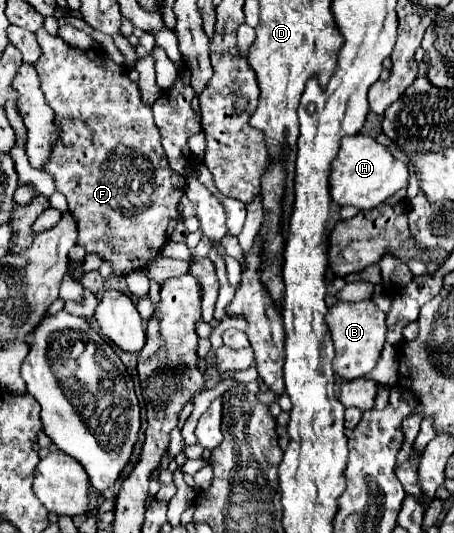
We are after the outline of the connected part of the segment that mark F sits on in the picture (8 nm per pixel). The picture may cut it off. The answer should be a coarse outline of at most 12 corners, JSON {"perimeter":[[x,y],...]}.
{"perimeter":[[44,27],[62,129],[44,171],[78,243],[144,269],[186,179],[152,109],[98,49]]}

